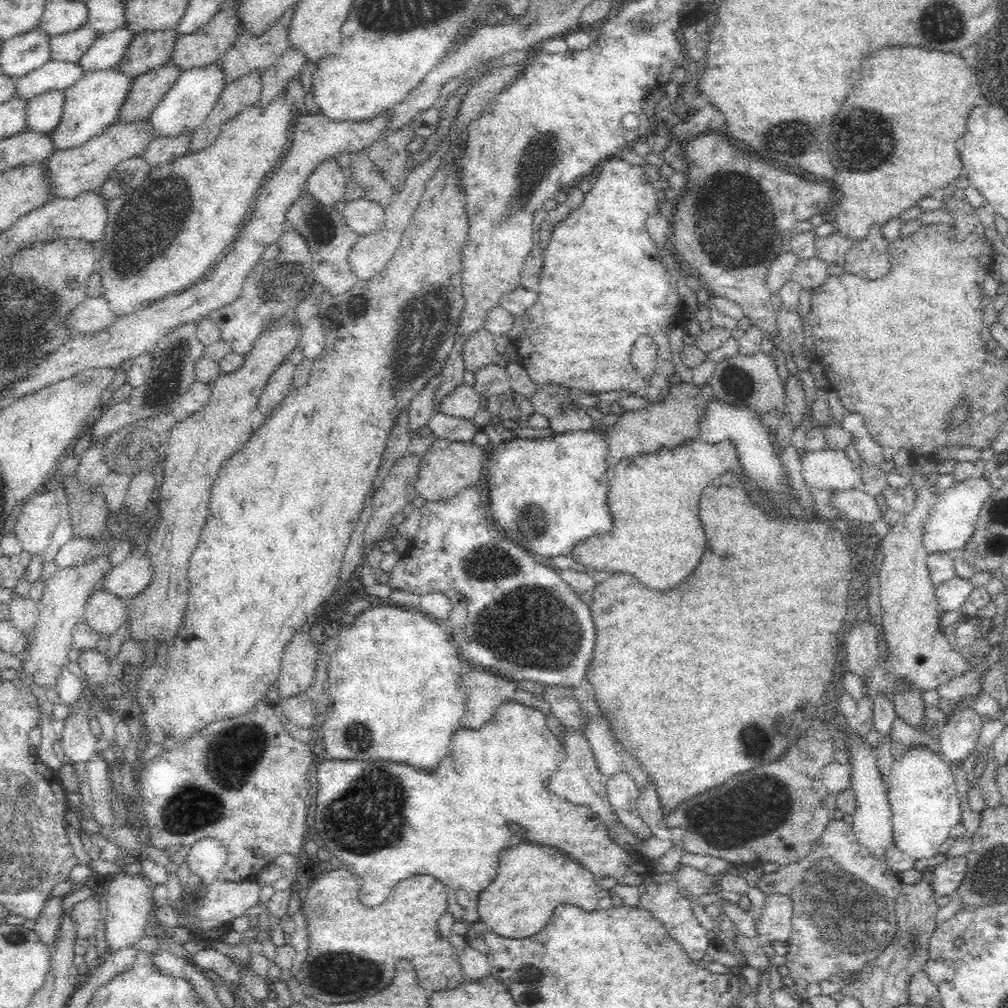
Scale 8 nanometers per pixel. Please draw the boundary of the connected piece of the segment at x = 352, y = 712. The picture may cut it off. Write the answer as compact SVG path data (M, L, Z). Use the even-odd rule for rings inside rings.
M394 604L390 606L376 606L370 608L366 612L362 611L360 616L352 617L352 624L343 628L340 634L344 634L344 642L337 647L332 653L332 659L328 661L328 684L326 686L328 706L320 710L319 725L316 732L322 737L327 755L335 760L394 760L394 762L406 762L412 764L414 768L432 768L436 766L448 752L448 744L454 736L454 732L460 726L460 720L466 712L466 704L464 704L464 692L460 690L458 682L461 682L466 670L466 663L462 664L458 658L458 652L454 648L454 644L450 642L450 638L446 636L446 632L434 622L435 619L429 615L425 615L420 610L409 607L394 608Z

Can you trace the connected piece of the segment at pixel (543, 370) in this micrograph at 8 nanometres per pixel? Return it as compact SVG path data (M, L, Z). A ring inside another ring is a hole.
M614 156L603 161L602 169L598 178L592 180L593 186L584 194L582 202L578 208L570 210L566 216L566 220L562 220L560 224L556 224L556 228L550 234L548 244L542 249L541 255L537 259L541 259L540 270L541 273L537 280L540 280L540 294L536 304L532 304L523 312L523 326L524 332L520 338L513 341L517 348L516 361L521 364L529 376L530 382L537 385L559 384L567 386L568 388L576 388L585 394L603 393L611 391L624 391L629 394L635 394L640 398L644 398L649 404L662 403L667 400L672 388L672 378L676 378L676 368L674 367L674 360L668 344L668 332L670 328L679 320L679 312L682 309L678 304L677 284L679 277L672 272L666 270L664 266L660 266L658 258L656 258L656 250L654 250L654 241L650 238L649 232L646 232L646 220L648 216L653 215L658 209L658 196L652 183L648 181L648 176L644 173L641 166L634 166L625 160ZM640 334L648 334L652 336L657 344L657 361L653 366L653 371L649 375L642 375L635 371L631 363L631 350L636 338Z

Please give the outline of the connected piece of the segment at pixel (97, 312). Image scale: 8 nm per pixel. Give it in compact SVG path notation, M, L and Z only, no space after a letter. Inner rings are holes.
M103 296L89 297L74 312L74 322L69 324L71 324L70 328L74 329L77 334L108 328L120 318L116 311L112 311L110 302Z

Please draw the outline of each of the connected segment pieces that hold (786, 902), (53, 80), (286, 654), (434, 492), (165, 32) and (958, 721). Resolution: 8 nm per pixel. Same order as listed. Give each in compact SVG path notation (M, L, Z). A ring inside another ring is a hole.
M768 893L760 904L760 914L754 918L757 932L770 946L785 942L791 929L793 900L788 893Z
M50 59L44 66L28 72L17 78L16 95L32 98L52 89L70 88L79 78L84 76L87 69L78 62L69 62L64 59Z
M295 633L295 635L286 643L283 653L280 657L279 669L271 688L276 692L279 705L282 705L290 698L306 694L306 689L313 682L314 668L316 667L317 646L312 644L310 633Z
M436 439L428 447L424 456L419 459L414 488L428 501L448 499L461 488L474 487L482 476L482 462L486 461L483 447L472 443L458 442L450 439Z
M176 27L146 29L137 33L118 68L136 77L169 63L180 35Z
M972 706L956 709L940 728L939 754L950 764L970 756L978 750L983 725L982 717Z

